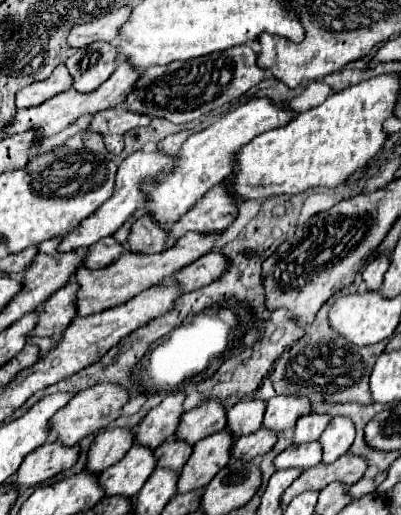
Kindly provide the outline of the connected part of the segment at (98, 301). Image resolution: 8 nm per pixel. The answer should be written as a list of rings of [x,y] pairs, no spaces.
[[[188,232],[188,234],[184,234],[178,240],[178,244],[174,244],[172,248],[166,248],[164,252],[158,252],[158,254],[124,252],[108,268],[90,270],[90,268],[82,266],[80,272],[76,274],[76,280],[80,284],[80,292],[78,292],[78,316],[90,316],[90,314],[98,314],[102,310],[108,310],[108,308],[126,304],[138,292],[142,292],[142,290],[146,290],[146,288],[162,282],[166,276],[176,274],[178,270],[182,270],[188,264],[192,264],[194,260],[198,260],[202,254],[208,254],[214,248],[214,244],[216,244],[218,238],[220,238],[220,234]]]

